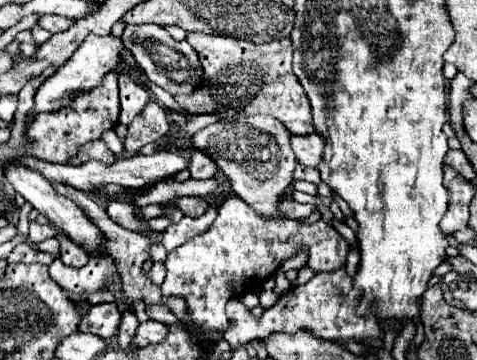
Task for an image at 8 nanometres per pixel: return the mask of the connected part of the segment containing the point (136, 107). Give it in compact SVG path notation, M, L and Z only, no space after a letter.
M128 73L118 75L118 85L120 85L120 123L130 125L130 121L142 113L146 103L150 101L150 95L146 89L136 85Z

